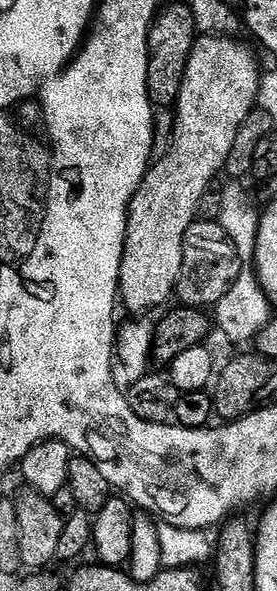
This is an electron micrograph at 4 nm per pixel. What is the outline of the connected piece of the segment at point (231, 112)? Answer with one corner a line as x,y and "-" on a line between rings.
199,35
196,38
193,49
189,53
189,65
185,65
185,81
181,85
181,93
177,110
175,111
175,129
171,133
171,146
166,148
162,157
154,160
153,166
148,170
147,176
143,179
143,183
131,199
131,204
127,210
127,232
125,233
125,245
123,246
123,260
121,261
121,273
119,274
119,299
125,306
131,310
132,316
138,317
146,312
154,311
162,308
162,303
167,303
176,294
179,285
179,274
181,273
181,261
183,260
183,242
185,241
185,233
190,229
192,223
196,222
199,211
199,202
203,199
203,194
211,187
211,182
218,177
227,166
227,158
229,157
229,149
233,149
233,141
237,141
237,133
241,129
241,125
245,125
245,117
249,117
249,113
256,110
259,102
259,81
261,78
261,70
259,71
259,63
255,60
255,55
240,40
235,37
225,35

